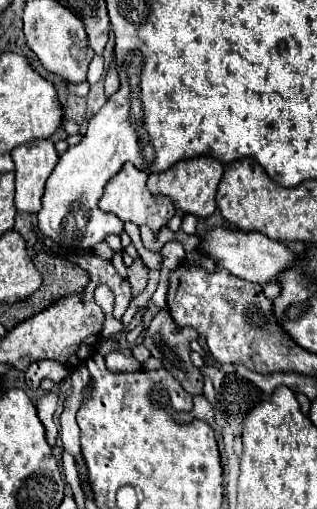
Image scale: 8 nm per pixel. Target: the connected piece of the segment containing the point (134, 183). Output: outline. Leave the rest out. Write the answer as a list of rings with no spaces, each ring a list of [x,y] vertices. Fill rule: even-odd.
[[[130,163],[122,165],[122,169],[106,183],[104,195],[100,197],[98,207],[102,211],[118,215],[122,221],[132,221],[136,225],[146,225],[146,227],[152,229],[154,235],[158,235],[158,231],[174,217],[176,209],[174,209],[174,205],[172,205],[172,201],[168,197],[164,197],[164,195],[152,195],[148,191],[148,187],[146,187],[146,179],[148,179],[148,173],[136,169]]]

